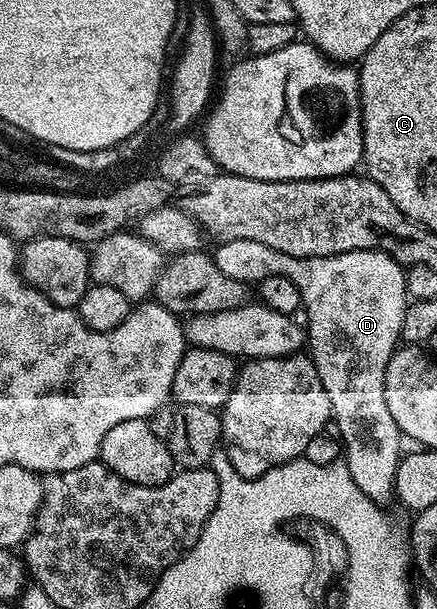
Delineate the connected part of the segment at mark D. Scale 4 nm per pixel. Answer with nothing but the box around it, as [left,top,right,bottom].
[213,240,409,503]

